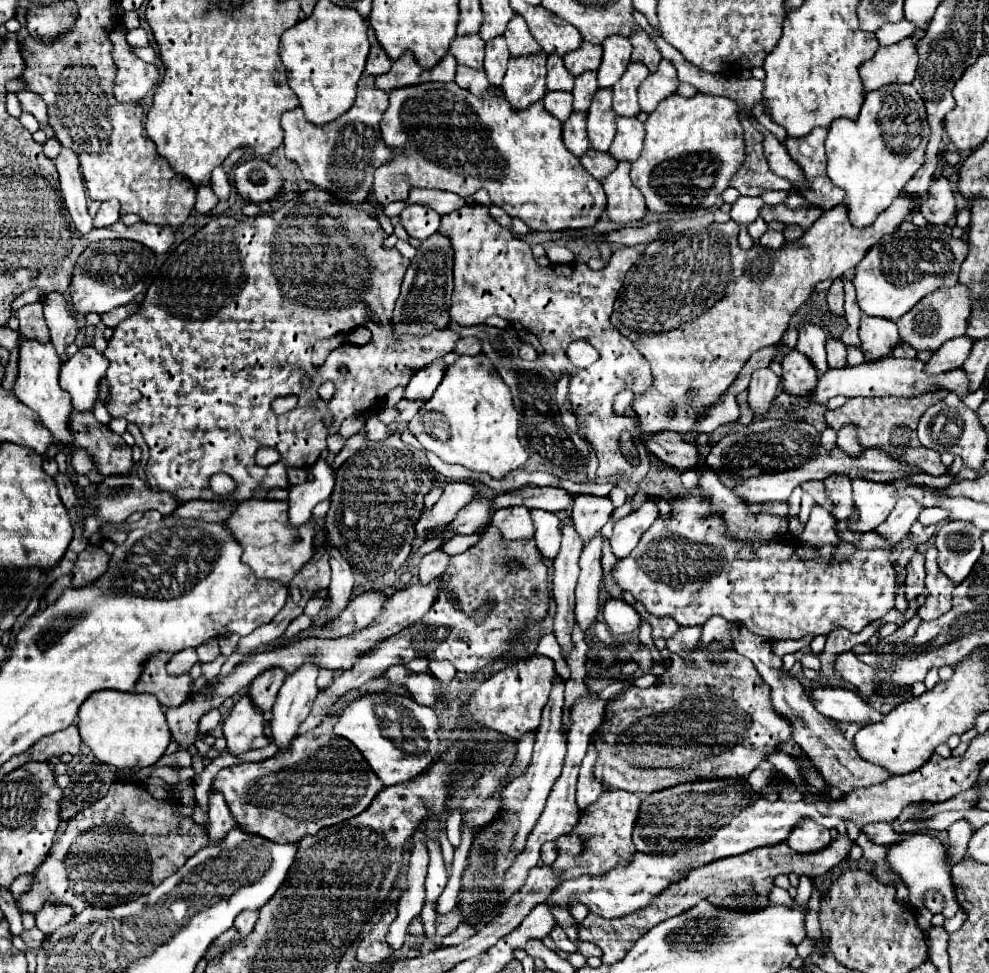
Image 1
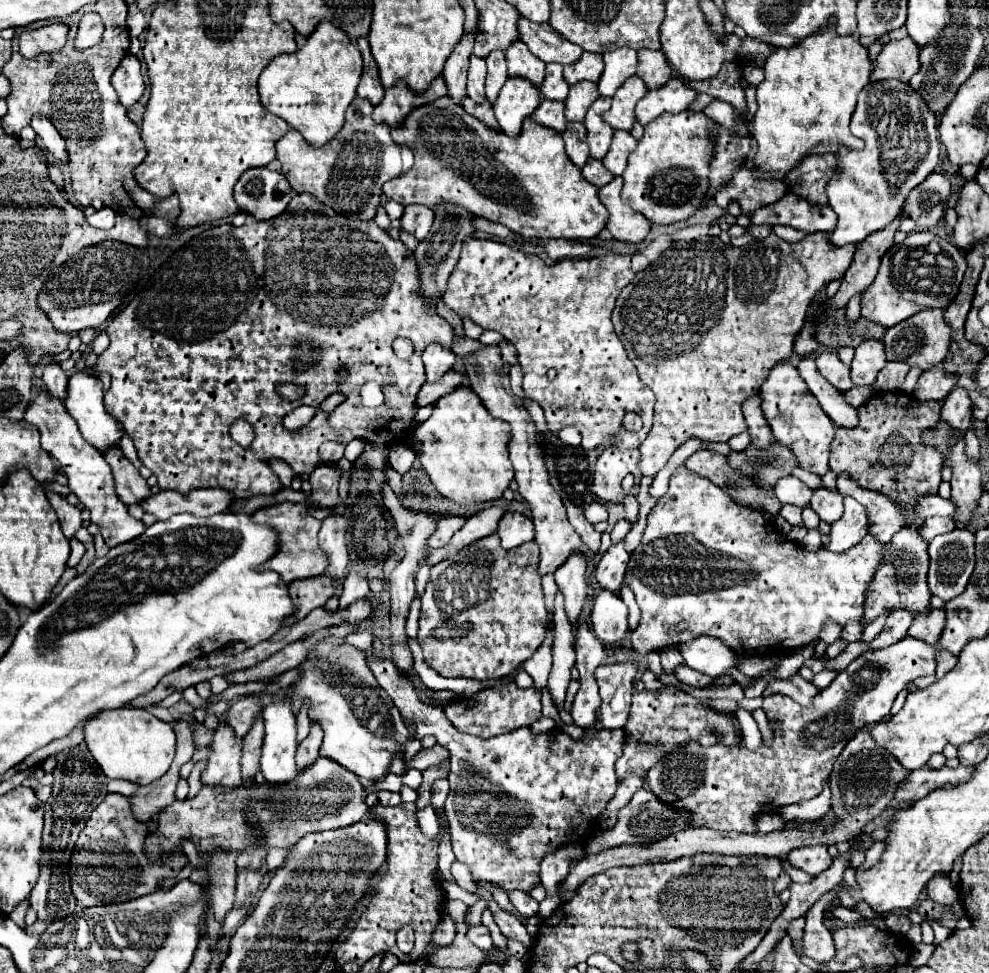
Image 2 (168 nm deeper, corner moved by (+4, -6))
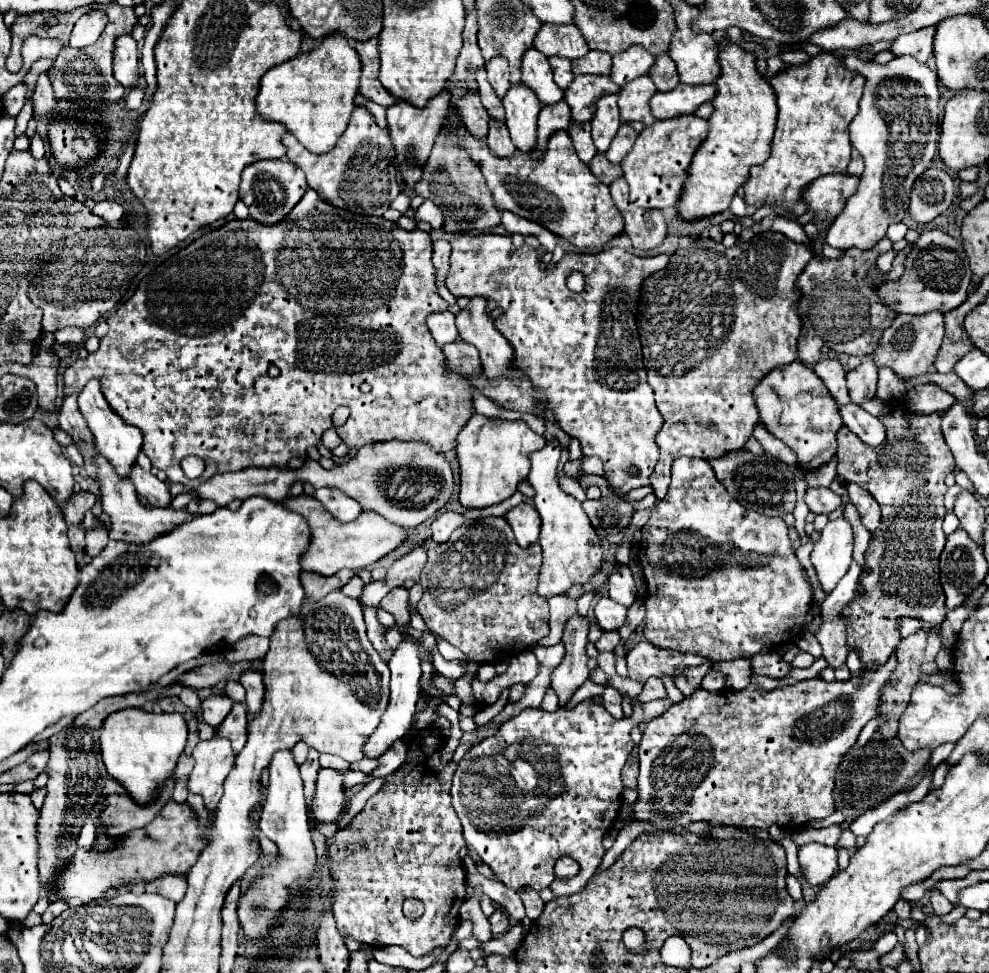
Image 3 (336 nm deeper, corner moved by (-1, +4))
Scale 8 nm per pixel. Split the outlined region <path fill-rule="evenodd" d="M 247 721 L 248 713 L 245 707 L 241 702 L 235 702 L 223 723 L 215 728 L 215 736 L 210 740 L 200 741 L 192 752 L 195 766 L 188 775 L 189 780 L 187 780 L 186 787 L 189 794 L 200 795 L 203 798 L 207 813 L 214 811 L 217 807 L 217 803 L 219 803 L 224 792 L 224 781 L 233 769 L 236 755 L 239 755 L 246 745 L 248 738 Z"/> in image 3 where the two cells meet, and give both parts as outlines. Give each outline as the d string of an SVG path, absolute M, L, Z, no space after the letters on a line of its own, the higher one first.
M234 703L231 711L225 717L223 723L215 728L215 733L224 739L231 741L233 752L241 753L248 738L247 732L248 713L243 704Z
M217 734L207 741L200 741L192 752L195 760L193 771L189 773L187 789L189 794L200 795L205 811L215 810L224 792L224 781L233 769L236 754L231 741Z

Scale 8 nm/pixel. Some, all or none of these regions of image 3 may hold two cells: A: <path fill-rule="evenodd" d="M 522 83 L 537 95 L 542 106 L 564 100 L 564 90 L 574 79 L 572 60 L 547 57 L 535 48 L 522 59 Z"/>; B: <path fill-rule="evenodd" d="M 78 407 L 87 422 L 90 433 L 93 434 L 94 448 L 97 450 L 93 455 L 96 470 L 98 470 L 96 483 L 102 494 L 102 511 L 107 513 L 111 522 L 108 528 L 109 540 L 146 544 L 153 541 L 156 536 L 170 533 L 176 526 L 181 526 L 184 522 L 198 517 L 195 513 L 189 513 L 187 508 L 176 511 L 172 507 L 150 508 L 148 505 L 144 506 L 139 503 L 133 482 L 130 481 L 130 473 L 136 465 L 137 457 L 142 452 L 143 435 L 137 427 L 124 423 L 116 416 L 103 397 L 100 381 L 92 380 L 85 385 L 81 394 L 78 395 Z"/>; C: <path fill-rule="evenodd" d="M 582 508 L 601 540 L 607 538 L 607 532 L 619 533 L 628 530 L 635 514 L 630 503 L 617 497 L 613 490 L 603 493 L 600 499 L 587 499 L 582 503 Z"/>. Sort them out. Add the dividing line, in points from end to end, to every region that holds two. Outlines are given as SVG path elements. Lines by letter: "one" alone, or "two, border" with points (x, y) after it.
A: two, border (548, 57), (547, 60), (553, 80), (563, 90)
B: two, border (97, 452), (106, 459), (116, 474), (123, 478), (129, 478)
C: one

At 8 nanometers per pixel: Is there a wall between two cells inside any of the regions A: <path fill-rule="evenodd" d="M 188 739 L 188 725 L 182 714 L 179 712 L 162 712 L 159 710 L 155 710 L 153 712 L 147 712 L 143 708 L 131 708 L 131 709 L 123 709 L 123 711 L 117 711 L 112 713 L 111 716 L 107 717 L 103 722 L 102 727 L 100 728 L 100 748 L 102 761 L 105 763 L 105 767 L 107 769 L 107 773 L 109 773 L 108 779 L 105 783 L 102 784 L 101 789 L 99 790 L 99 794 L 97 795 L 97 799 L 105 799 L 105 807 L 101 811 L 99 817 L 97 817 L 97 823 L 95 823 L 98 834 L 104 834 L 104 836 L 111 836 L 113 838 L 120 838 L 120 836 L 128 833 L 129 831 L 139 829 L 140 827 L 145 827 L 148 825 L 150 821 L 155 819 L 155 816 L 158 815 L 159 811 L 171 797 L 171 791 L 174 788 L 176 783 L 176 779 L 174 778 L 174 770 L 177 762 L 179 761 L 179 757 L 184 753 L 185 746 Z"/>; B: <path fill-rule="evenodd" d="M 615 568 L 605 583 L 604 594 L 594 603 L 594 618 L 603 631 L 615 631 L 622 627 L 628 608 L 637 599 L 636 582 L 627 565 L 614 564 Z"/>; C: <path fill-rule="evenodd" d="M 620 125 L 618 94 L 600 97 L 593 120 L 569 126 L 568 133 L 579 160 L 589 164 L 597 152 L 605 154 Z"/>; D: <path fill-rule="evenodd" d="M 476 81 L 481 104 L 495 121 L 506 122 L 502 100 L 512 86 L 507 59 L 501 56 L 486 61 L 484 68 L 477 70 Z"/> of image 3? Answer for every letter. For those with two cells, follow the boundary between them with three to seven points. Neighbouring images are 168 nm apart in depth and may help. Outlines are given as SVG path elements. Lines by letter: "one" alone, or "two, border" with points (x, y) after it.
A: two, border (110, 775), (135, 803), (142, 805), (154, 801), (164, 784), (173, 776)
B: two, border (603, 594), (615, 600), (627, 608)
C: two, border (590, 122), (592, 142), (598, 151)
D: two, border (484, 68), (486, 80), (494, 92), (502, 99)

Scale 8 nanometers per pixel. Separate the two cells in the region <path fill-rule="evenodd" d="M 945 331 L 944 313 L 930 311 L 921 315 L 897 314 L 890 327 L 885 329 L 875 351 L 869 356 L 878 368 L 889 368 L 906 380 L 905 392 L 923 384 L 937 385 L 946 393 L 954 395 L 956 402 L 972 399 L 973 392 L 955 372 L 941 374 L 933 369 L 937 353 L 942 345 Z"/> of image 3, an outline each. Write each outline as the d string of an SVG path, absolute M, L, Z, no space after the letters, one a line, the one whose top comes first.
M930 311L921 315L897 314L885 329L875 351L869 356L878 368L889 368L904 380L924 375L933 369L945 331L944 313Z
M934 369L924 375L906 379L905 392L909 392L915 386L923 384L937 385L940 389L944 389L946 393L954 395L956 402L963 401L964 399L972 399L973 397L973 392L970 392L965 382L959 376L956 376L955 372L944 375L936 372Z

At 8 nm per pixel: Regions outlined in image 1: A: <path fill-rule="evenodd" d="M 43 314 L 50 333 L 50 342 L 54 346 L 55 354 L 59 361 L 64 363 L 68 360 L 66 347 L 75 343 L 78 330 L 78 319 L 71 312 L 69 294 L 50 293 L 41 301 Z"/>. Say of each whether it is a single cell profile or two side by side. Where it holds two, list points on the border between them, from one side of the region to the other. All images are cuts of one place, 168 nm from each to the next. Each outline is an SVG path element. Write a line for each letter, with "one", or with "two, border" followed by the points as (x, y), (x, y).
A: one

